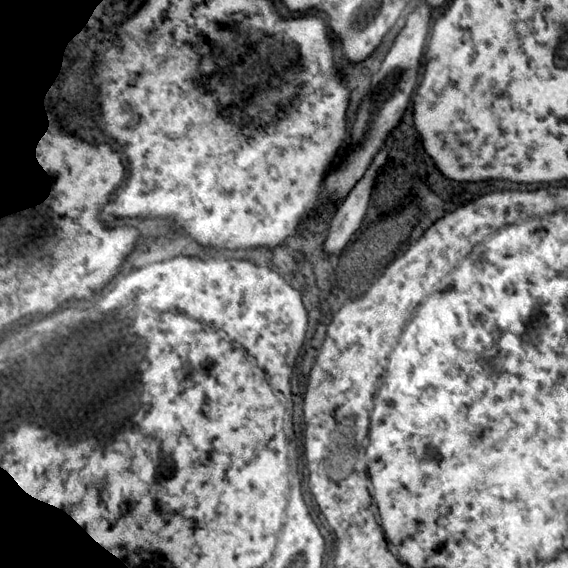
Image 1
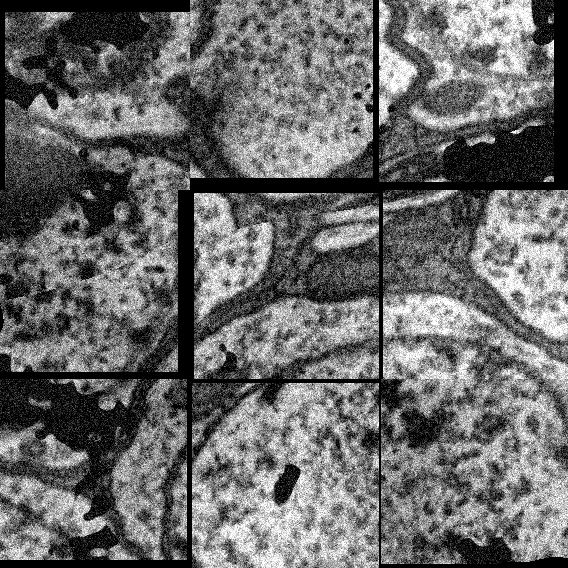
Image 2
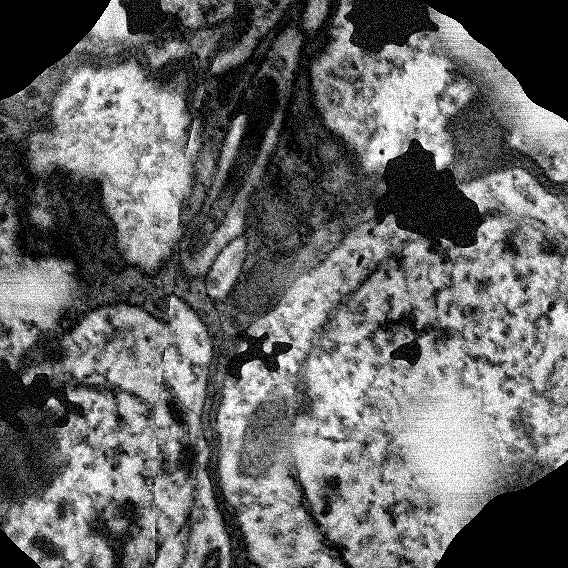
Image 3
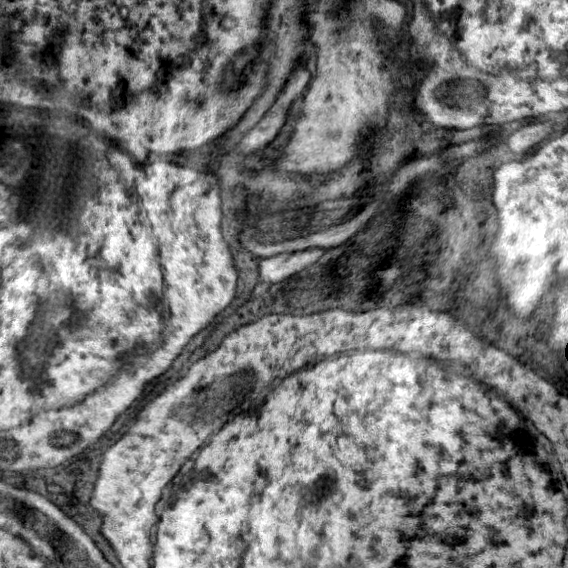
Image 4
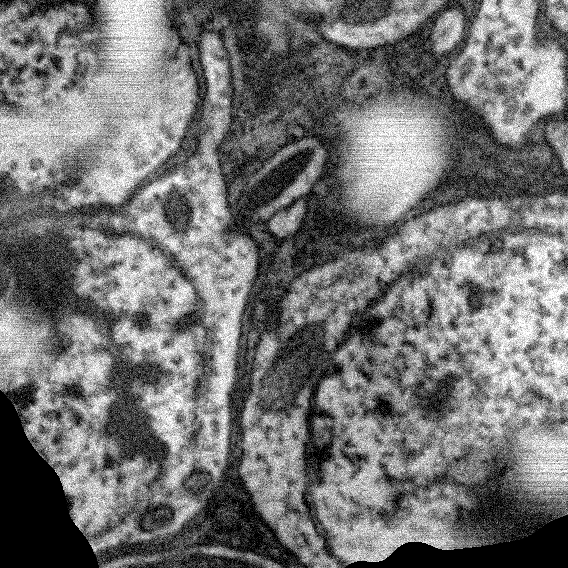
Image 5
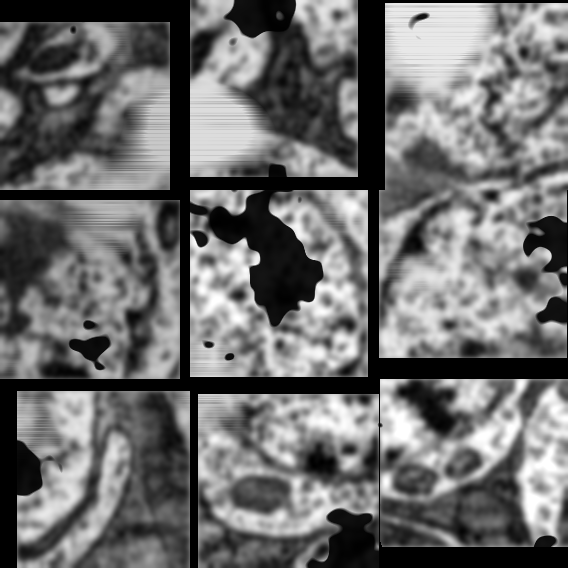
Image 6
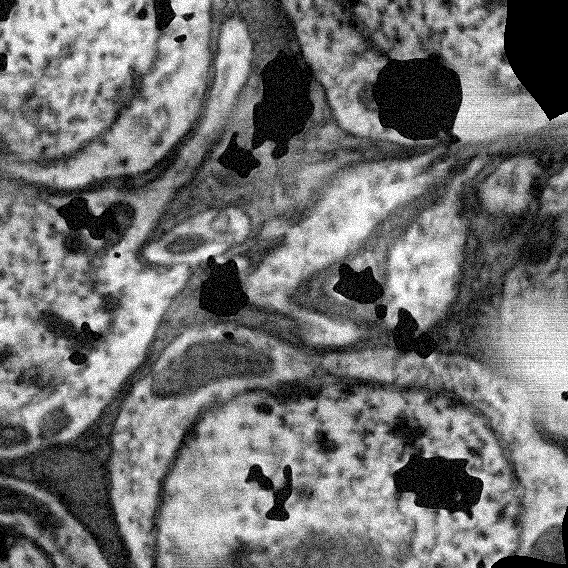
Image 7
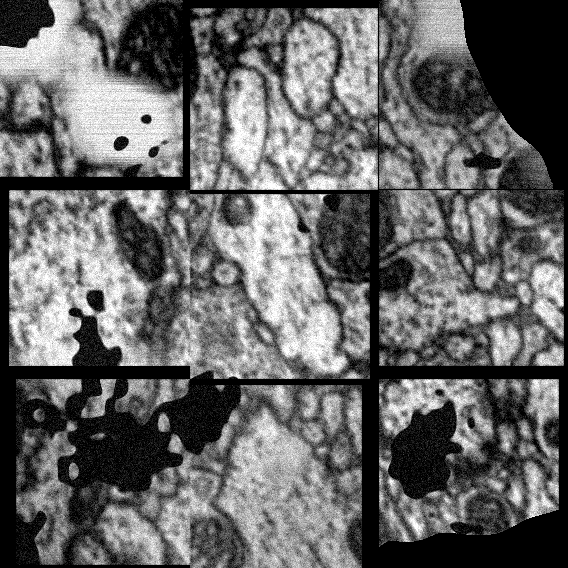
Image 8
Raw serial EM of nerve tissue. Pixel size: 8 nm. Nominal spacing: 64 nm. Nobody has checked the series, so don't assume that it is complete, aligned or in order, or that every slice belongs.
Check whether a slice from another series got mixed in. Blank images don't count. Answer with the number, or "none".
8

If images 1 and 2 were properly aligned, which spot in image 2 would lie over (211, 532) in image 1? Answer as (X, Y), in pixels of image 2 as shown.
(35, 358)

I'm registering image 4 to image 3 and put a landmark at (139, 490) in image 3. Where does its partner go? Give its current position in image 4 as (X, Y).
(103, 317)

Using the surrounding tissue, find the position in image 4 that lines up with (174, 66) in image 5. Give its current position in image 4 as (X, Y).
(256, 64)

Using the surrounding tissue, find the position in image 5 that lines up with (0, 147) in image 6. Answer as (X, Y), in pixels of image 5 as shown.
(245, 304)

